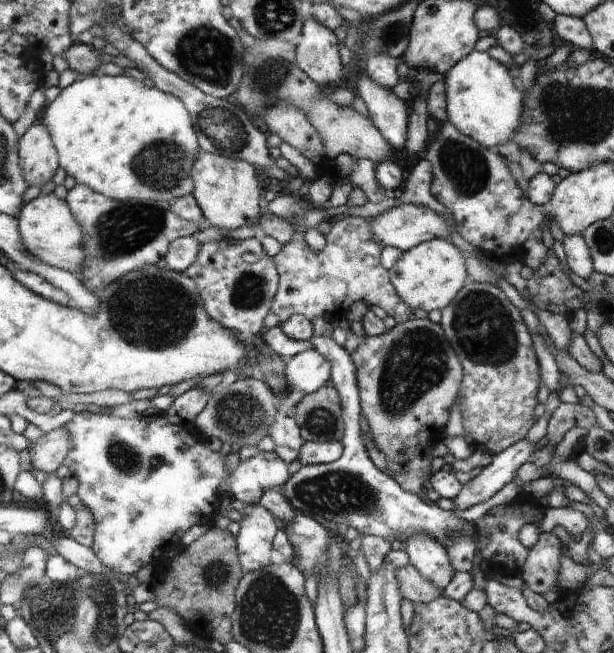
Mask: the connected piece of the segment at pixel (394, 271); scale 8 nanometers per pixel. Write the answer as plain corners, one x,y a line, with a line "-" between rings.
433,239
410,248
388,272
389,280
400,294
401,300
409,308
420,308
427,313
449,307
457,293
468,282
468,263
465,255
446,239

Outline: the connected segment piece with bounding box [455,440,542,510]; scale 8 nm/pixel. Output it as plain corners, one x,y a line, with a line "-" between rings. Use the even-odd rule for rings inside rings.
520,440
505,451
493,453
494,460
489,466
465,480
463,490
456,496
455,508
465,510
494,496
515,478
518,468
528,461
541,444

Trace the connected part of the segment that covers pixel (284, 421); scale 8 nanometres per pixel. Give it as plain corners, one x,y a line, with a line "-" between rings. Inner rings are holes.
278,414
274,424
270,425
269,436
274,441
274,451
288,465
299,459
299,453
304,445
299,429
292,416

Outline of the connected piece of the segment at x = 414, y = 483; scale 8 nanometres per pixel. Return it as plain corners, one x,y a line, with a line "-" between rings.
416,317
397,323
385,335
364,336
351,358
357,368
362,416
370,427
373,441
386,455
390,470
395,473
394,481
405,491
418,495
424,482
432,478
432,448
444,438
452,404
464,380
462,364
441,325
432,323
428,318
418,320

